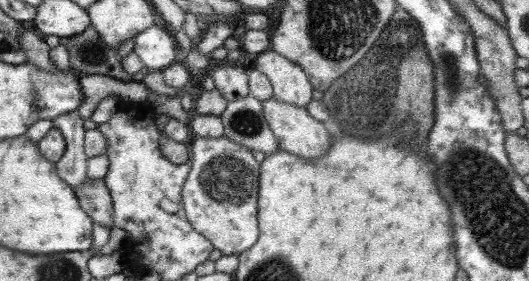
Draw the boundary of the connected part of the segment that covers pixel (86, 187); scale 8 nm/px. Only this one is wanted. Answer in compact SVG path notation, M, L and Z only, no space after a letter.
M88 178L83 185L75 188L74 193L81 208L92 218L93 223L101 224L109 230L113 228L112 198L104 178Z

